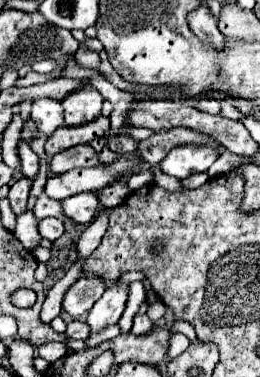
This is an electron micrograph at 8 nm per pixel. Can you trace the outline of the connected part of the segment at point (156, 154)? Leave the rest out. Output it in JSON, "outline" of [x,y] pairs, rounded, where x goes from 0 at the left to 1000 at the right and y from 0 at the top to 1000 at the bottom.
{"outline":[[[662,340],[662,345],[600,350],[562,371],[538,371],[515,408],[538,408],[538,419],[554,419],[554,430],[569,430],[577,440],[600,440],[669,387],[700,387],[731,377],[769,382],[769,377],[823,377],[823,371],[800,366],[792,355],[762,355],[754,345]]]}

